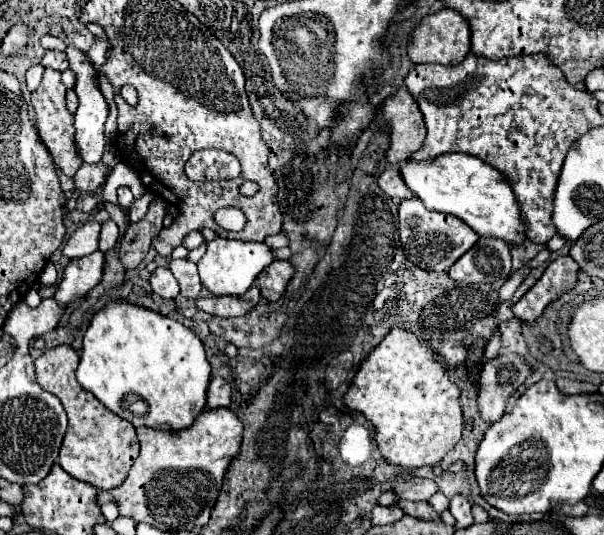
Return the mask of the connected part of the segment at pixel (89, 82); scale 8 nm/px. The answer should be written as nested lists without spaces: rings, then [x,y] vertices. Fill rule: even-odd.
[[[50,24],[50,34],[58,40],[62,40],[66,44],[66,52],[68,52],[68,62],[70,62],[70,68],[74,70],[76,74],[76,96],[78,96],[78,112],[76,112],[76,146],[78,146],[78,154],[82,156],[82,160],[86,164],[98,164],[100,158],[102,158],[102,152],[104,152],[104,122],[110,114],[110,108],[108,108],[108,102],[104,98],[104,94],[100,92],[100,86],[98,86],[98,74],[94,70],[94,64],[92,60],[88,58],[88,54],[84,54],[78,46],[74,46],[68,38],[66,38],[66,32],[60,24]]]

